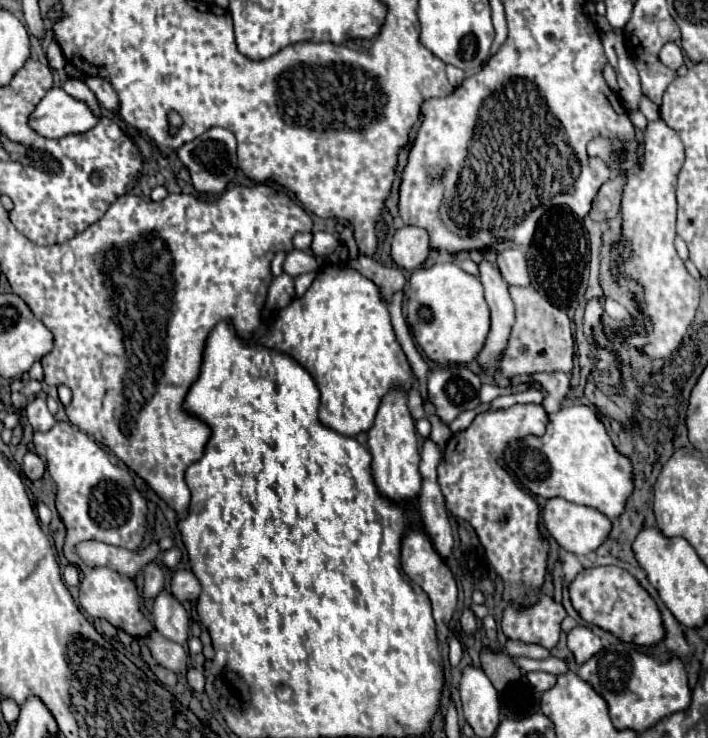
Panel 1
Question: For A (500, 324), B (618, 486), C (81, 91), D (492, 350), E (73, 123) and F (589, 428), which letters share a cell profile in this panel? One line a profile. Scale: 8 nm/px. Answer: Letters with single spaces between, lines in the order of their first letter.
A D
B F
C
E

